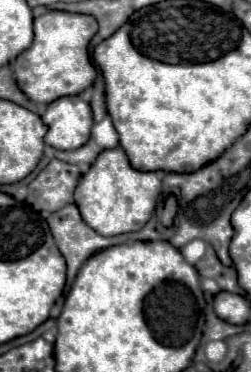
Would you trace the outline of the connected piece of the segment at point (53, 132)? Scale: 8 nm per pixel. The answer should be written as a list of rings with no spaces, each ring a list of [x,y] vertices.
[[[62,97],[48,105],[42,121],[48,127],[46,145],[54,149],[78,149],[90,137],[92,109],[80,97]]]

